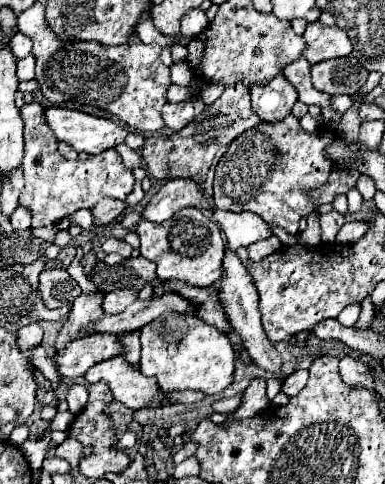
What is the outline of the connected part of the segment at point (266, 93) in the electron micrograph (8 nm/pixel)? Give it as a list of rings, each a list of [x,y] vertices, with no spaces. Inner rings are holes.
[[[274,77],[270,85],[252,85],[252,109],[262,121],[282,121],[292,113],[294,103],[298,101],[298,93],[286,77]]]

